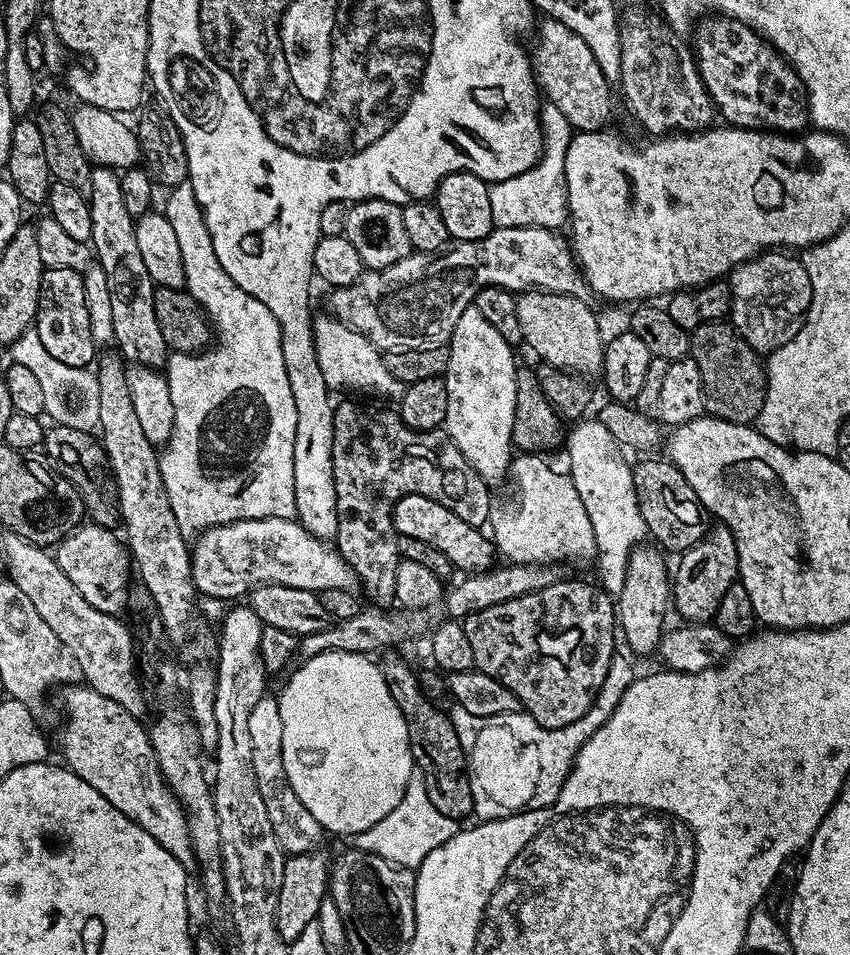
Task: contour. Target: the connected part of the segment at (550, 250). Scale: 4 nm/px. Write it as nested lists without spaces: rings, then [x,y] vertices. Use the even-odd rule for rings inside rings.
[[[526,226],[525,228],[498,228],[493,227],[490,234],[486,234],[486,238],[481,240],[458,240],[449,243],[440,249],[439,252],[417,252],[413,251],[412,255],[402,258],[398,262],[394,262],[394,266],[386,266],[379,270],[365,271],[348,288],[331,289],[328,304],[331,315],[336,319],[348,324],[356,332],[360,332],[366,339],[373,344],[374,347],[380,349],[381,353],[395,352],[397,348],[443,348],[452,339],[452,331],[458,322],[458,318],[462,318],[462,314],[468,308],[473,307],[475,298],[481,288],[507,288],[513,294],[527,292],[529,290],[543,290],[546,292],[563,292],[565,296],[573,296],[579,300],[591,301],[594,293],[589,288],[588,283],[584,280],[584,274],[579,264],[576,262],[575,255],[572,251],[572,245],[567,235],[561,234],[559,231],[551,228],[539,228],[538,226]]]

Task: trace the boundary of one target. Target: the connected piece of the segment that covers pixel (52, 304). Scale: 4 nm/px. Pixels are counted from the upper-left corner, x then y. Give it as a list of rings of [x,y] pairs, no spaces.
[[[45,268],[34,331],[38,338],[42,338],[42,346],[46,346],[51,357],[58,358],[66,366],[87,368],[97,359],[98,345],[91,336],[90,315],[81,273]]]

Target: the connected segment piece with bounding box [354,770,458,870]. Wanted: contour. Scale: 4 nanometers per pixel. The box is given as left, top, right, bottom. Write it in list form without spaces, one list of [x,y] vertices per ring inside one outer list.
[[[413,771],[410,782],[406,786],[406,794],[402,794],[402,802],[382,818],[382,822],[374,822],[370,830],[362,830],[354,837],[355,847],[364,852],[378,854],[378,858],[386,858],[391,864],[401,864],[403,868],[413,870],[420,867],[420,863],[430,854],[430,850],[438,850],[450,838],[454,838],[458,831],[457,821],[446,818],[446,814],[438,814],[434,802],[430,802],[430,794],[426,794],[426,786],[422,774]]]

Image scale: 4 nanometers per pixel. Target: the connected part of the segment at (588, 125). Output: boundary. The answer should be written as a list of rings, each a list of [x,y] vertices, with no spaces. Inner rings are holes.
[[[552,17],[541,19],[530,59],[537,83],[547,101],[562,111],[573,129],[579,132],[603,131],[616,114],[616,100],[611,90],[611,81],[602,74],[598,60],[590,46],[583,42],[574,30]]]

